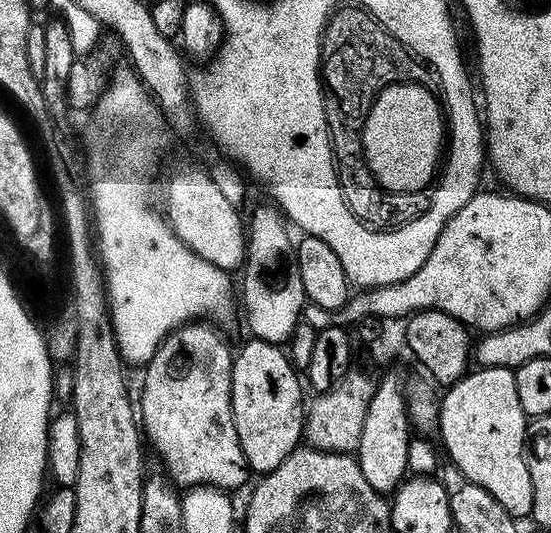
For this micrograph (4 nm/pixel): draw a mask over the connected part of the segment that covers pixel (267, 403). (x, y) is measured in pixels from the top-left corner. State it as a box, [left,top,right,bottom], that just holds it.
[231,339,305,475]

